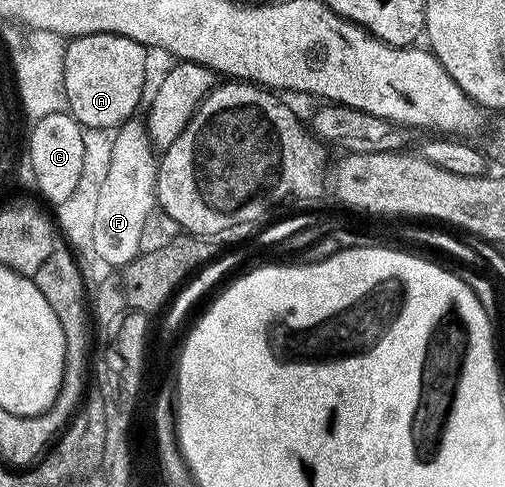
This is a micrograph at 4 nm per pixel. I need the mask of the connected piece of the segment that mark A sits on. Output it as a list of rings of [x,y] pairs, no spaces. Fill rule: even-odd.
[[[113,32],[72,38],[67,45],[63,66],[63,93],[71,116],[83,127],[122,127],[136,114],[143,99],[147,54],[146,46]]]

